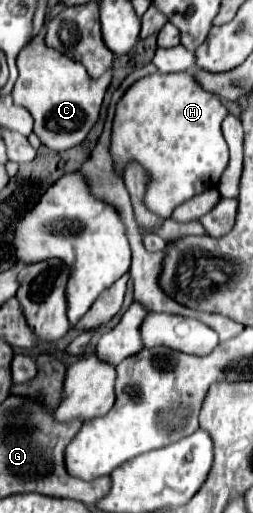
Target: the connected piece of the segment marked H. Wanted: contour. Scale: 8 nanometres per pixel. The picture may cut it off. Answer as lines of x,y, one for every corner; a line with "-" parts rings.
156,72
156,74
144,76
144,78
140,78
138,82
134,82
134,84
126,90
126,94
118,100
118,104
116,104
116,114
114,114
112,134
110,134
110,156
112,156
112,160
114,160
114,168
116,168
118,172
122,172
130,162
140,164
140,166
150,174
148,192
146,192
146,198
144,198
148,210
150,210
150,212
156,212
156,214
162,216
162,218
170,218
172,210
174,210
178,204
186,202
186,200
192,198
194,194
200,194
200,192
204,192
204,190
208,190
208,188
214,188
216,182
218,182
218,178
220,178
220,174
222,174
222,170
226,168
226,162
228,162
228,146
226,146
226,140
224,140
224,136
222,136
222,130
220,130
220,124
222,124
222,120
224,120
226,116
228,116
228,110
224,108
224,104
220,102
220,98
214,96
212,92
204,90
204,88
200,86
200,82
194,78
192,72
176,72
176,74
160,74
160,72

